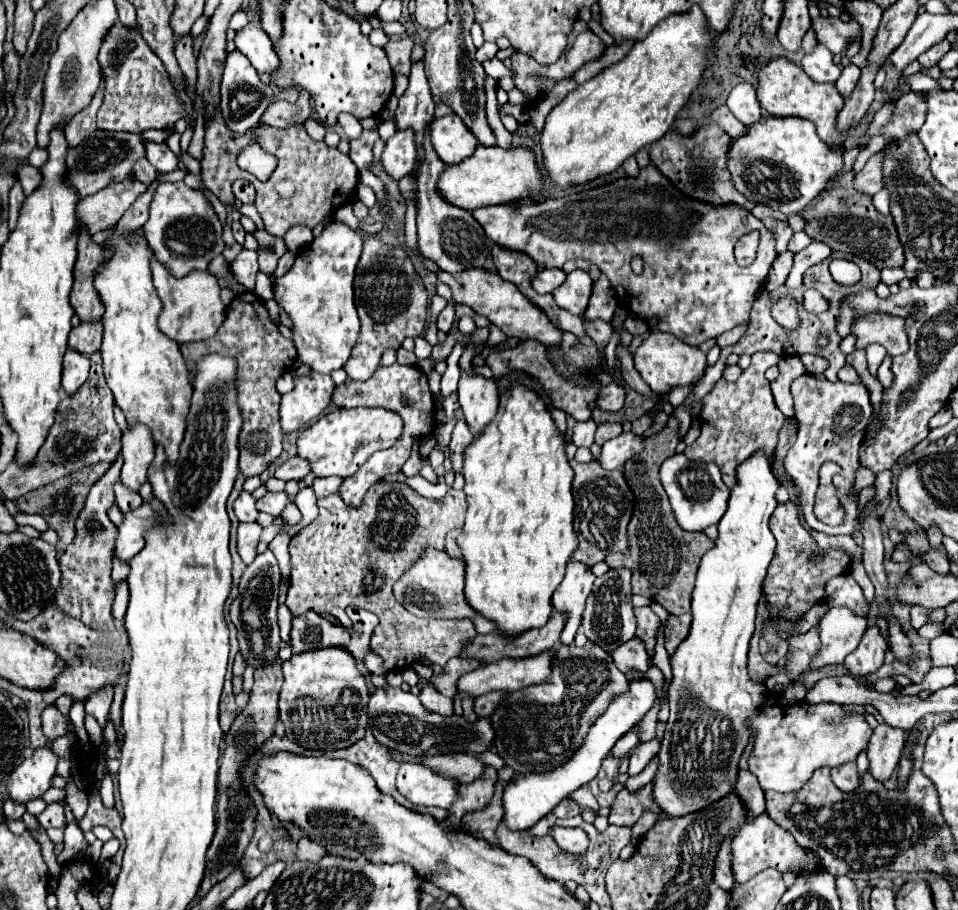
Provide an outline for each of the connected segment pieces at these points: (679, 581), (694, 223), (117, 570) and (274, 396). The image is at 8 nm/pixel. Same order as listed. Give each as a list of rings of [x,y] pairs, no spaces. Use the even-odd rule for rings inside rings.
[[[669,418],[665,428],[647,436],[645,448],[627,460],[623,466],[623,476],[633,492],[633,516],[629,520],[629,550],[625,554],[611,552],[605,562],[621,562],[621,566],[633,572],[633,594],[651,596],[657,604],[661,604],[669,614],[679,616],[689,612],[689,600],[695,584],[695,574],[701,562],[701,556],[713,548],[713,540],[703,532],[685,532],[669,506],[667,494],[659,480],[659,466],[665,458],[675,454],[675,446],[679,444],[679,420]]]
[[[649,164],[649,168],[643,168],[637,178],[619,178],[607,186],[589,188],[565,198],[545,200],[541,204],[523,204],[515,212],[509,206],[489,206],[477,208],[471,214],[495,244],[525,252],[539,266],[561,268],[567,260],[577,258],[597,264],[599,270],[609,278],[617,298],[621,298],[619,306],[641,316],[643,320],[657,316],[659,324],[651,330],[671,332],[689,346],[699,346],[705,340],[717,338],[723,332],[745,324],[749,320],[755,294],[763,288],[767,272],[777,258],[775,236],[763,226],[761,220],[743,210],[743,222],[739,206],[713,208],[711,204],[683,196],[653,164]],[[739,226],[743,234],[753,230],[759,232],[757,258],[747,268],[739,268],[733,256],[733,246],[741,236]],[[635,256],[641,256],[645,262],[641,276],[637,276],[629,266],[631,258]]]
[[[115,560],[115,562],[113,562],[113,574],[111,574],[113,586],[117,586],[119,582],[123,582],[123,580],[127,578],[127,572],[129,572],[129,564],[123,564],[123,562]]]
[[[245,292],[239,294],[227,308],[227,320],[219,328],[219,332],[201,342],[191,342],[191,344],[181,344],[181,354],[187,362],[187,368],[193,372],[195,370],[195,360],[219,352],[223,356],[233,356],[239,362],[239,372],[237,372],[237,386],[239,386],[239,396],[237,402],[243,412],[243,430],[239,436],[239,470],[245,478],[259,476],[267,470],[267,466],[281,454],[283,450],[283,432],[279,424],[279,392],[275,390],[275,380],[287,372],[295,358],[297,350],[293,348],[291,340],[285,340],[279,332],[279,328],[271,322],[267,308],[263,302],[253,294]]]

